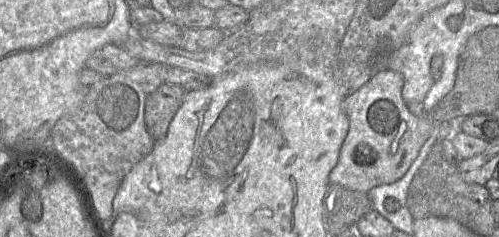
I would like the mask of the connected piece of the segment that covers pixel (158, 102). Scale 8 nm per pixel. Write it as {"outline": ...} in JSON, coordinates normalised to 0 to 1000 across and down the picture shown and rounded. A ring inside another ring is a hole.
{"outline":[[[329,350],[295,405],[289,511],[311,595],[333,574],[339,523],[361,456],[373,388],[357,359]]]}

